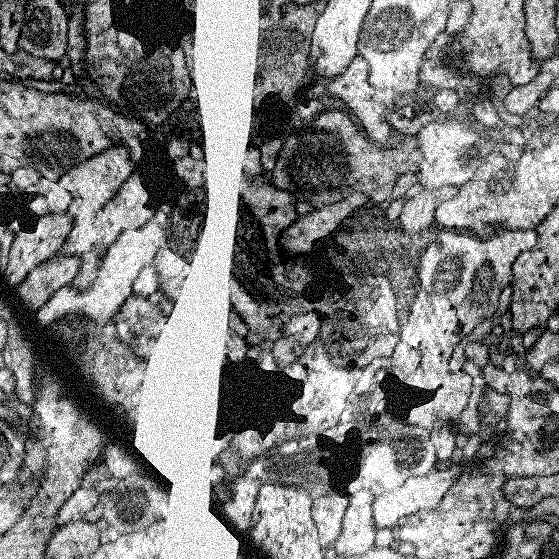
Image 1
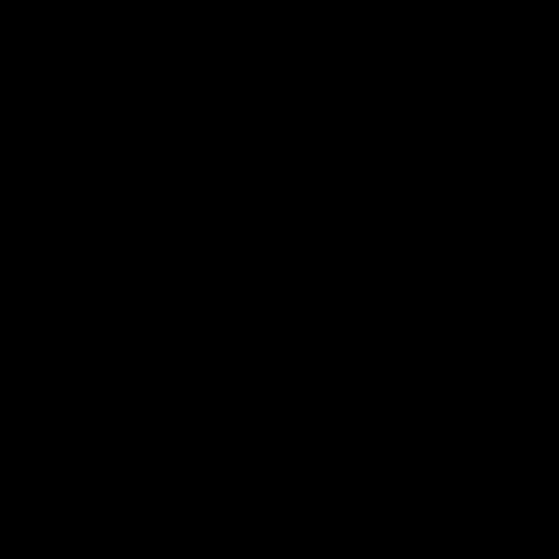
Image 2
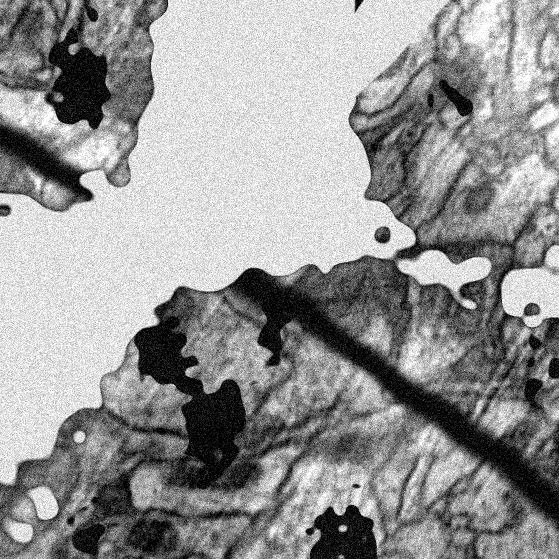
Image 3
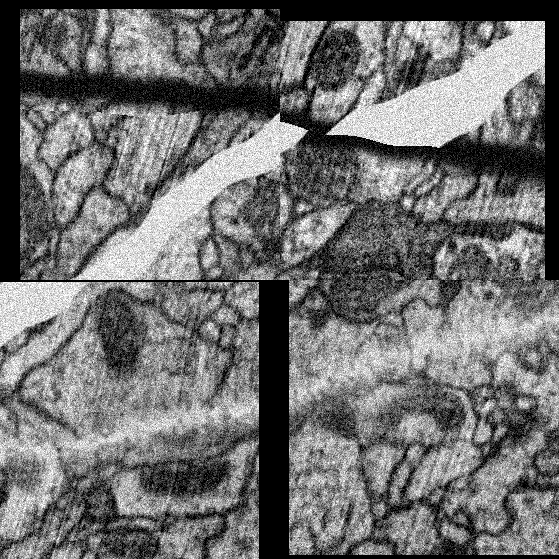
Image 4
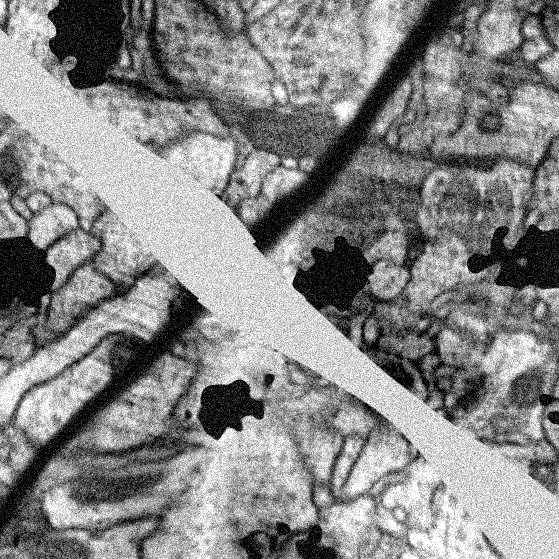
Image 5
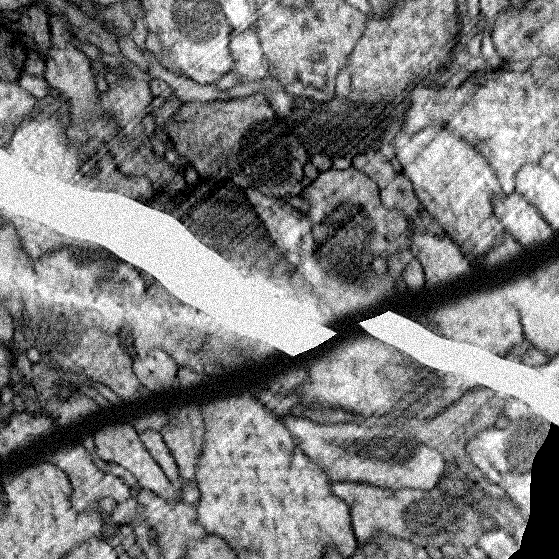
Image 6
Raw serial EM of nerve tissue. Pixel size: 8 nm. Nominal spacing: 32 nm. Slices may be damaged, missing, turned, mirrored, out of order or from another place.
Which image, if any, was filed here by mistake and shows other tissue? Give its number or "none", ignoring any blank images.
none

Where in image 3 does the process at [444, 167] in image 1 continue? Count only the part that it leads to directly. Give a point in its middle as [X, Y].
[438, 161]

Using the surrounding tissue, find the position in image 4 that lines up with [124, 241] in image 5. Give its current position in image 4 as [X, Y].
[141, 146]

